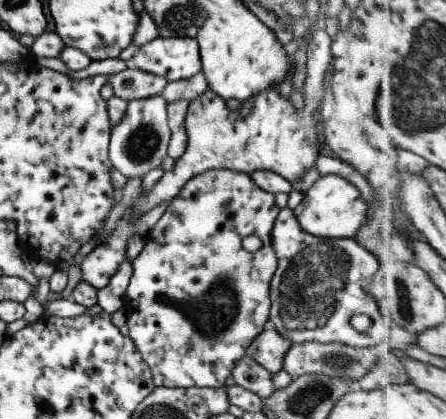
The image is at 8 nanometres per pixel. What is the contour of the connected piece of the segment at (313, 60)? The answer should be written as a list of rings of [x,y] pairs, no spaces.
[[[322,29],[313,30],[309,33],[306,42],[306,76],[302,86],[304,105],[299,112],[290,104],[288,97],[281,97],[278,94],[280,84],[272,84],[266,90],[260,91],[256,96],[246,99],[240,103],[240,109],[230,111],[226,108],[226,101],[222,100],[218,95],[206,89],[202,95],[192,99],[188,103],[188,111],[184,119],[184,131],[186,131],[186,148],[184,153],[174,160],[171,171],[166,171],[158,179],[156,184],[152,186],[144,198],[137,201],[133,207],[135,213],[144,215],[152,207],[156,207],[162,201],[169,201],[178,195],[180,188],[191,177],[199,173],[206,172],[208,169],[230,169],[234,172],[242,172],[245,174],[252,173],[256,170],[266,170],[281,175],[284,179],[296,181],[308,171],[311,167],[315,167],[316,158],[319,156],[318,151],[321,148],[321,142],[317,138],[316,132],[316,115],[318,115],[318,105],[322,102],[322,97],[327,94],[324,88],[323,79],[327,65],[330,64],[330,38]]]

